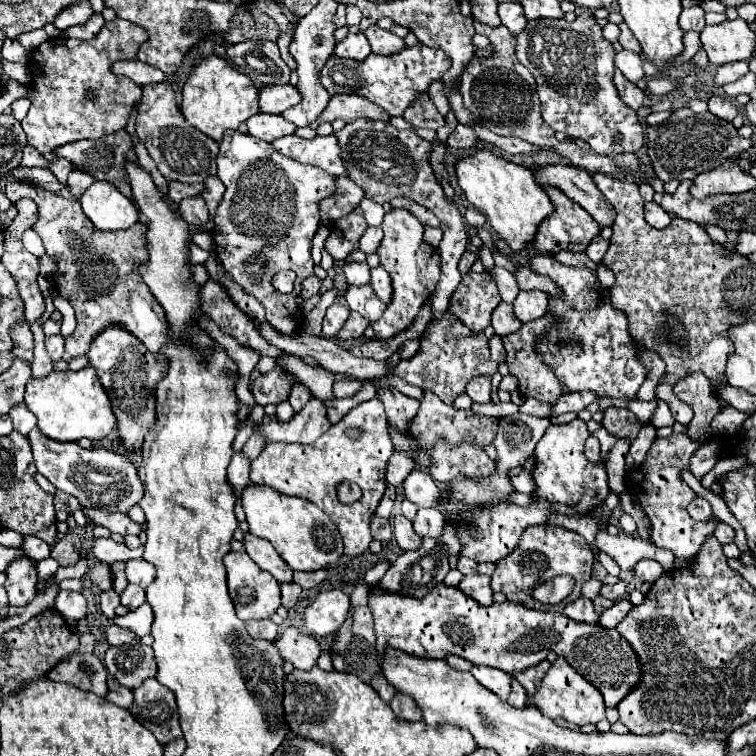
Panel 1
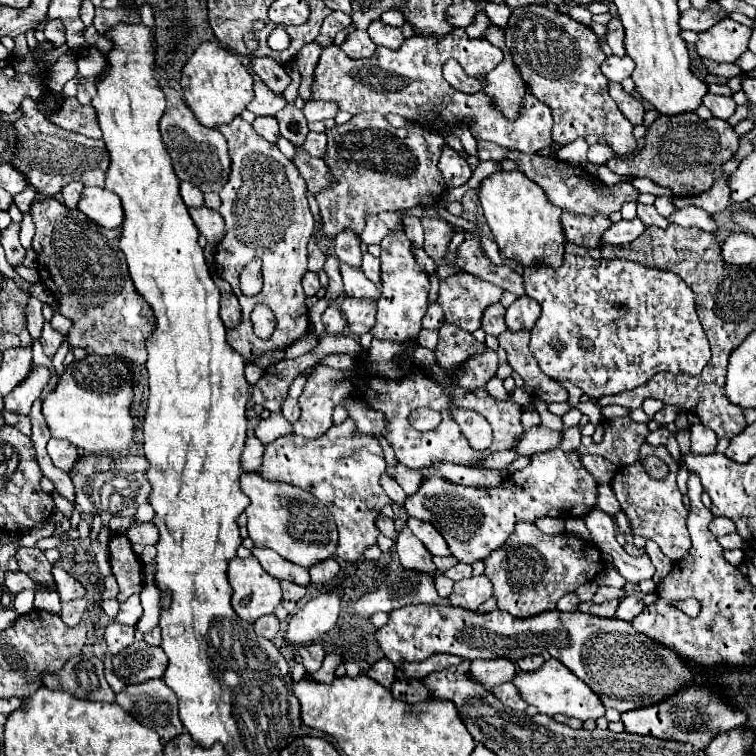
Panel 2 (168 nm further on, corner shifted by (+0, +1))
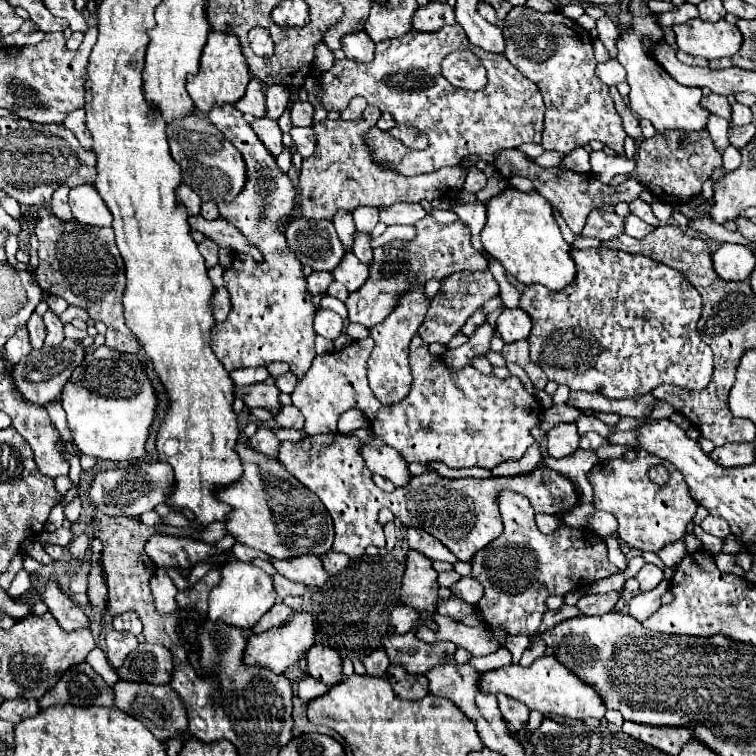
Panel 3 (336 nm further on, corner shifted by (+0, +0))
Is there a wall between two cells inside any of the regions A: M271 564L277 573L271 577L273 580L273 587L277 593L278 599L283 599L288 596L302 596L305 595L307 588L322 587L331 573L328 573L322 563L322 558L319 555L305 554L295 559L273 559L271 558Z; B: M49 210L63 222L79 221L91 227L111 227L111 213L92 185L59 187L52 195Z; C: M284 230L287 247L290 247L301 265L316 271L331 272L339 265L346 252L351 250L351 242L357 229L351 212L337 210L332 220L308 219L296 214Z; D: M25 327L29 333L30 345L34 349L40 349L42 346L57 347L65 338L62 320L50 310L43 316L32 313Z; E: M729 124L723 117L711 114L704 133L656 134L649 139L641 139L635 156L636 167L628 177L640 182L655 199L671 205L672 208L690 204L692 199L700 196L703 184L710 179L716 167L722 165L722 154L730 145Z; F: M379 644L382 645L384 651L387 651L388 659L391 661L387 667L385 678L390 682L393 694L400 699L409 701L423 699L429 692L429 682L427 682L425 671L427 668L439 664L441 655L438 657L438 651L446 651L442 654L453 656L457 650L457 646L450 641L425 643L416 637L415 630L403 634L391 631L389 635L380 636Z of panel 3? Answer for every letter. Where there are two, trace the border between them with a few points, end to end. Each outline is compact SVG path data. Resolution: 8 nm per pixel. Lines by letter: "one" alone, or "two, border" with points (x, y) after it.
A: two, border (277, 572), (290, 580), (302, 582), (307, 587)
B: two, border (71, 188), (68, 192), (68, 204), (73, 219)
C: two, border (330, 220), (333, 222), (333, 227), (339, 241), (346, 251)
D: two, border (43, 316), (42, 320), (46, 329), (45, 345)
E: two, border (708, 130), (713, 146), (721, 154)
F: two, border (390, 662), (400, 663), (410, 672), (424, 674)

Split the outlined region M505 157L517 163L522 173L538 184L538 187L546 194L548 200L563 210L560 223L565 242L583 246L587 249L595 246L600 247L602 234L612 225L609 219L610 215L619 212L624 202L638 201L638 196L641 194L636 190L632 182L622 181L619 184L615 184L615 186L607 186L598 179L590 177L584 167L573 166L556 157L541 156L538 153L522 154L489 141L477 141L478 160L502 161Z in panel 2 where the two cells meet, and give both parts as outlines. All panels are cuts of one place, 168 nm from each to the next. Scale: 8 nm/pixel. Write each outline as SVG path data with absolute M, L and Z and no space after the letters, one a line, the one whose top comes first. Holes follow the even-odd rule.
M477 141L478 160L502 161L505 157L517 163L522 173L538 184L538 187L546 194L548 200L563 211L571 211L575 212L575 214L583 214L590 217L610 217L611 214L620 211L624 202L638 201L638 196L641 194L636 190L632 182L622 181L619 184L615 184L615 186L607 186L606 184L602 184L598 179L590 177L590 174L586 173L584 167L573 166L556 157L541 156L538 153L530 155L522 154L489 141Z
M571 211L562 212L560 223L565 242L587 249L600 247L602 234L612 225L609 217L590 217Z

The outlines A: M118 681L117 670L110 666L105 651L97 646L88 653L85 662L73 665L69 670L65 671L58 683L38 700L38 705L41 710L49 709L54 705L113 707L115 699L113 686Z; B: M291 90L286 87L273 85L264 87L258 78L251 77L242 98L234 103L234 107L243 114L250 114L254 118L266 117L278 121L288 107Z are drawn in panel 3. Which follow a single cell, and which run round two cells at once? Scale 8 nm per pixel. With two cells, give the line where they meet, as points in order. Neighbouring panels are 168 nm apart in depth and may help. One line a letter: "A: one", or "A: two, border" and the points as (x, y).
A: two, border (85, 662), (99, 675), (112, 686)
B: two, border (266, 87), (264, 90), (264, 116)

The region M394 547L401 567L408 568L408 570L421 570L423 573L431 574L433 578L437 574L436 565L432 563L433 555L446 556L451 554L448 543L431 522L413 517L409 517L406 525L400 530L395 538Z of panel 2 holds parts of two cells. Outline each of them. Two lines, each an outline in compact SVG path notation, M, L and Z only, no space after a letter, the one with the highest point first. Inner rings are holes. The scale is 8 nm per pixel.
M409 517L406 522L407 528L412 531L414 537L418 538L430 554L446 556L451 554L448 543L442 534L435 529L431 522L425 522L418 518Z
M407 525L403 526L395 538L394 547L401 567L408 570L421 570L435 577L437 568L432 563L433 554L430 554L422 542L414 537Z

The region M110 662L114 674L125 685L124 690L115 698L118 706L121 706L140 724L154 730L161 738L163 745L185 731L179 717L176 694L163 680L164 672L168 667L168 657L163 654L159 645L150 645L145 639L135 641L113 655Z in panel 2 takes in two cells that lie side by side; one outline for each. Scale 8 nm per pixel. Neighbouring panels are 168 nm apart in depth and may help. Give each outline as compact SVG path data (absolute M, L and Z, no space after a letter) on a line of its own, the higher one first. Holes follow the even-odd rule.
M138 640L113 655L110 659L116 677L124 685L138 684L153 679L163 679L168 667L168 657L159 645Z
M153 679L138 684L125 685L124 690L115 698L116 704L121 706L137 722L154 730L161 738L163 745L169 740L177 738L185 731L180 721L179 707L176 694L163 679Z

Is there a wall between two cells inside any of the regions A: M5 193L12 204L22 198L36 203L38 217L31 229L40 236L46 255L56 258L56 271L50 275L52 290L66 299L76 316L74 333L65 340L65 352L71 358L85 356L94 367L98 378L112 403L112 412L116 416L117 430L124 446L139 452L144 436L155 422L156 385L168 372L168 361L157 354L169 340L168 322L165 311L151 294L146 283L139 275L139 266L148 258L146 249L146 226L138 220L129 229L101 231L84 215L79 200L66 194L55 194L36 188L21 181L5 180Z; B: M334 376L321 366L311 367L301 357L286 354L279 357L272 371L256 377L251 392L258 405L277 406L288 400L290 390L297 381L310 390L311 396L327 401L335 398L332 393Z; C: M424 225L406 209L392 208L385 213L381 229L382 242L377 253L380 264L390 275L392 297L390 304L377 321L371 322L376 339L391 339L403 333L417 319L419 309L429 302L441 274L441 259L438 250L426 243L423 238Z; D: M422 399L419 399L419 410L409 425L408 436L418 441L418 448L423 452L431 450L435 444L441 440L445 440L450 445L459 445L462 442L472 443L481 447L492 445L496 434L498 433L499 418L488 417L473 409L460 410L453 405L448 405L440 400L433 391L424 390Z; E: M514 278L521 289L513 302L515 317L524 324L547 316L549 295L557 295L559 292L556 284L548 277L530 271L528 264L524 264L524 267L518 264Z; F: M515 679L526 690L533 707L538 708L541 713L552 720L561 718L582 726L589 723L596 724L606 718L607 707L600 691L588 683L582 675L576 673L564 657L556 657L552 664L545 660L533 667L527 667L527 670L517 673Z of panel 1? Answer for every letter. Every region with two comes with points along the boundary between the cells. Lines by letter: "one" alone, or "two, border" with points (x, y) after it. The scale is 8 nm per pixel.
A: two, border (156, 354), (127, 330), (119, 325), (112, 325), (103, 329), (91, 341), (85, 356)
B: two, border (277, 361), (290, 372), (295, 380)
C: one
D: one
E: two, border (520, 290), (539, 289), (548, 295)
F: two, border (551, 664), (535, 688), (531, 700)

